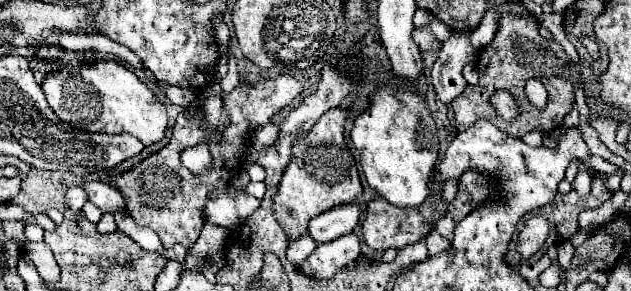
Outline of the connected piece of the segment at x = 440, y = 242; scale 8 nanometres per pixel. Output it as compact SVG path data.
M435 230L429 232L429 256L437 256L439 252L449 250L449 246L451 244L443 236L439 236Z

